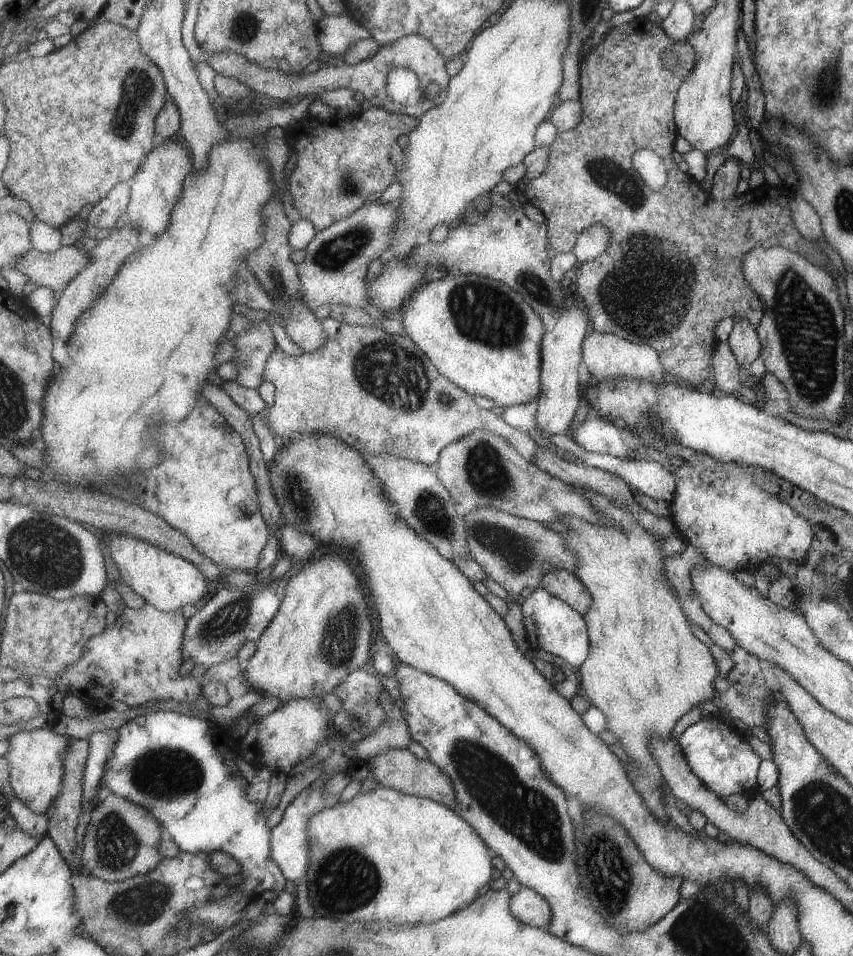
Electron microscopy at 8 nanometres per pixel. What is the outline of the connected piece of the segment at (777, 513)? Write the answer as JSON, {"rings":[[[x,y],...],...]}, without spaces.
{"rings":[[[695,452],[695,454],[691,456],[691,460],[683,460],[683,464],[681,464],[679,468],[675,468],[673,476],[675,476],[675,484],[677,484],[677,486],[675,486],[673,502],[669,504],[669,520],[675,524],[677,536],[679,536],[687,546],[695,546],[695,550],[701,552],[701,554],[707,558],[707,562],[709,562],[711,566],[719,566],[719,568],[723,568],[723,570],[727,570],[727,572],[733,572],[735,568],[737,568],[737,570],[753,572],[753,570],[759,570],[759,568],[765,564],[765,560],[769,560],[771,556],[773,556],[773,558],[779,558],[779,560],[789,560],[789,562],[793,562],[793,560],[797,562],[797,560],[803,560],[803,558],[807,556],[807,550],[811,548],[811,542],[813,542],[813,538],[815,538],[813,524],[811,524],[807,518],[803,518],[795,508],[791,508],[787,502],[783,502],[781,498],[777,498],[777,496],[765,492],[763,486],[759,484],[759,480],[755,480],[755,476],[757,476],[757,468],[755,468],[755,466],[743,466],[743,464],[737,464],[737,462],[719,462],[719,460],[715,460],[713,456],[709,456],[709,454],[705,454],[705,452]]]}

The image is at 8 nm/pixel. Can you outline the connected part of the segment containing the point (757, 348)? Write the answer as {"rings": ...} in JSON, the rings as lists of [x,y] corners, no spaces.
{"rings":[[[735,320],[735,326],[727,338],[727,344],[737,358],[739,368],[749,368],[749,364],[761,356],[761,340],[757,330],[747,320]]]}

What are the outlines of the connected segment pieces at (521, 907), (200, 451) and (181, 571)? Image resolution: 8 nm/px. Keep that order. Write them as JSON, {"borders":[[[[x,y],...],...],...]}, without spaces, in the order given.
{"borders":[[[[525,886],[517,894],[513,894],[511,910],[521,922],[537,928],[547,928],[555,916],[549,900],[541,896],[535,888],[525,888]]],[[[199,394],[197,406],[191,414],[179,424],[167,424],[167,436],[161,432],[159,446],[163,450],[163,462],[149,470],[139,470],[143,486],[139,496],[139,506],[147,508],[149,512],[165,518],[175,530],[187,534],[187,538],[219,568],[231,572],[245,572],[257,574],[257,564],[261,558],[263,548],[267,546],[269,538],[269,524],[261,510],[257,480],[251,472],[251,456],[243,436],[227,422],[227,418],[203,396]]],[[[111,536],[111,548],[109,548],[121,578],[127,582],[127,586],[133,588],[147,604],[153,604],[157,610],[163,612],[177,612],[185,606],[197,606],[203,596],[207,594],[207,576],[205,572],[185,560],[183,556],[169,554],[145,540],[129,538],[129,536]]]]}

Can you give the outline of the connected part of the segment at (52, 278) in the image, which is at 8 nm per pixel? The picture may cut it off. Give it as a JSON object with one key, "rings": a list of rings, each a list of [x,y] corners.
{"rings":[[[63,246],[55,254],[45,254],[33,250],[25,254],[19,268],[27,274],[29,282],[39,284],[41,288],[53,288],[57,294],[63,294],[67,286],[85,272],[93,262],[93,254],[79,250],[77,246]]]}

